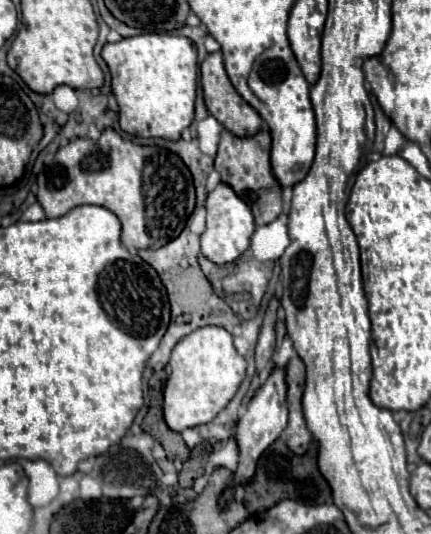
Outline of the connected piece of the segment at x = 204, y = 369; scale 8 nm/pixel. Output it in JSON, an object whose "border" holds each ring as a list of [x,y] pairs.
{"border":[[[200,327],[186,335],[174,347],[170,367],[172,375],[164,389],[164,419],[172,431],[212,421],[230,403],[246,375],[246,359],[234,349],[232,335],[224,327]]]}

